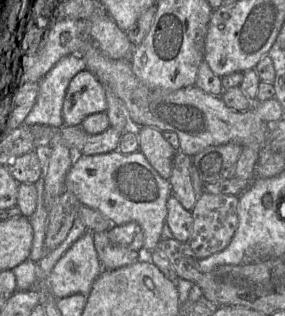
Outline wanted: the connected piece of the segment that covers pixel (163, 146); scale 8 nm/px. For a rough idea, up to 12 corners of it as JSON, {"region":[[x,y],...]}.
{"region":[[134,128],[139,150],[168,180],[177,150],[159,129]]}

